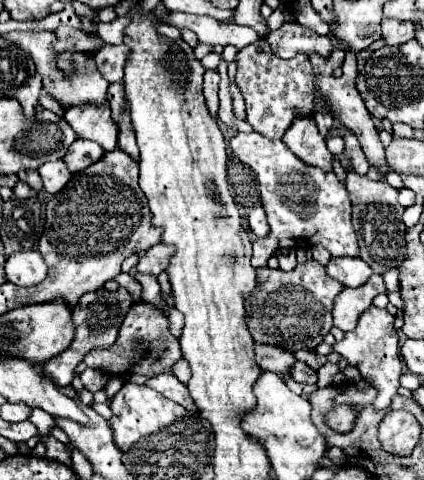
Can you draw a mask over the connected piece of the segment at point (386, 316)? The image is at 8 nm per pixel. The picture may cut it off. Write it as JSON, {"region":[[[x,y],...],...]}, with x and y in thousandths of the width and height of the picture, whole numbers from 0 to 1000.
{"region":[[[873,640],[863,652],[854,652],[844,681],[830,694],[816,694],[807,710],[792,710],[783,719],[792,735],[802,735],[821,760],[844,765],[854,790],[873,794],[873,802],[892,815],[882,831],[882,852],[910,852],[920,848],[925,831],[939,823],[943,810],[943,781],[948,781],[948,744],[943,744],[943,723],[939,723],[939,694],[929,690],[929,656],[915,652],[915,644],[892,644]]]}

